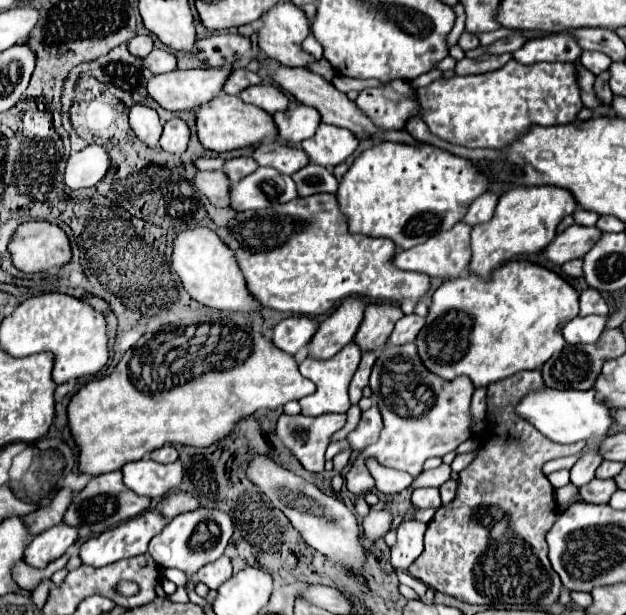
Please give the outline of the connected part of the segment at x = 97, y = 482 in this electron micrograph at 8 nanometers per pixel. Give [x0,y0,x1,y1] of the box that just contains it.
[65,471,151,533]

